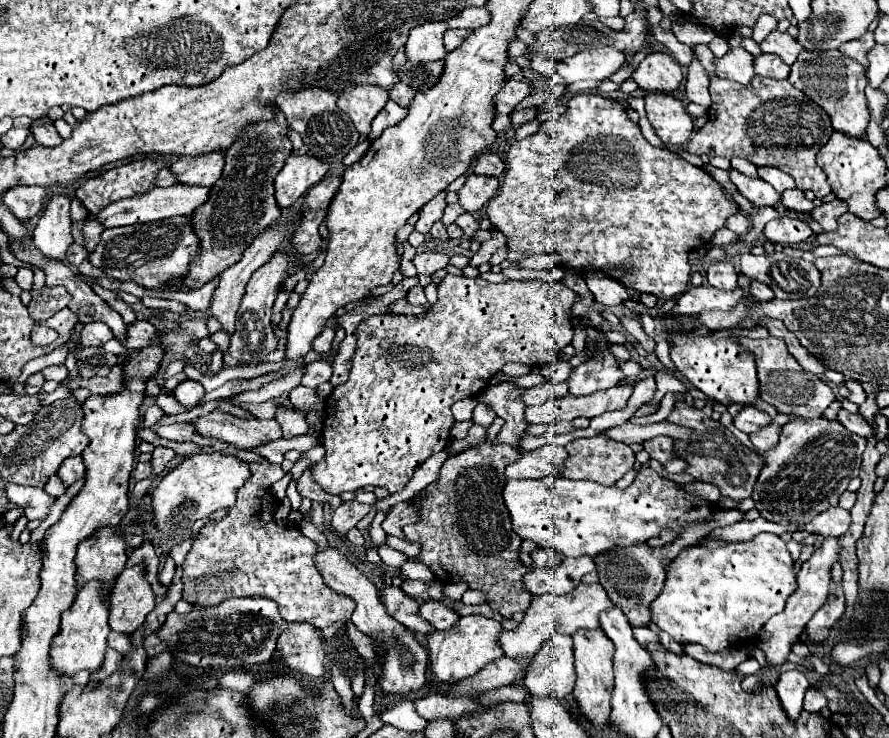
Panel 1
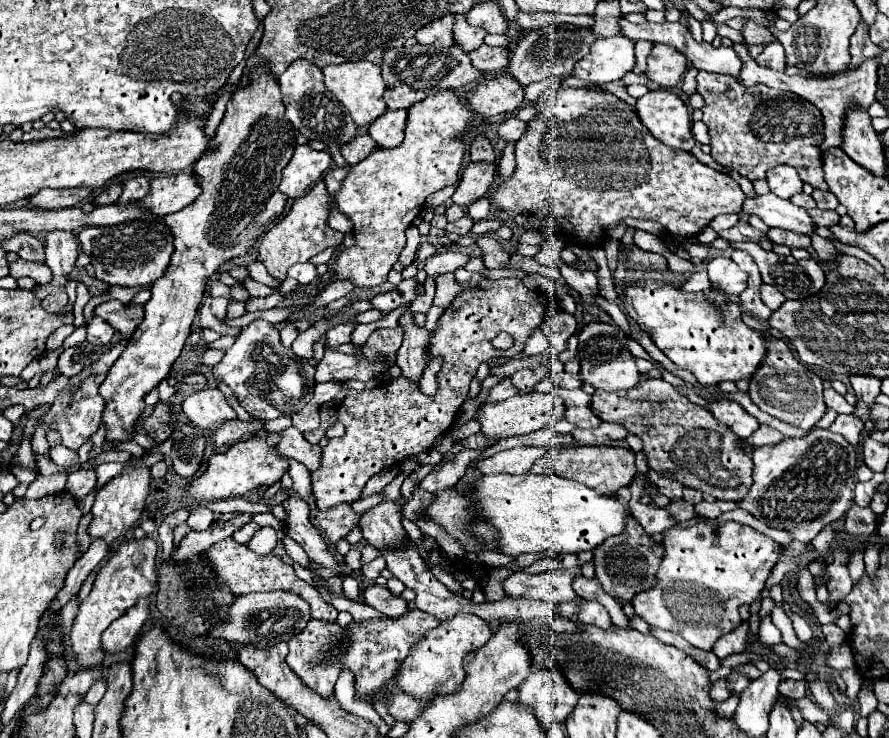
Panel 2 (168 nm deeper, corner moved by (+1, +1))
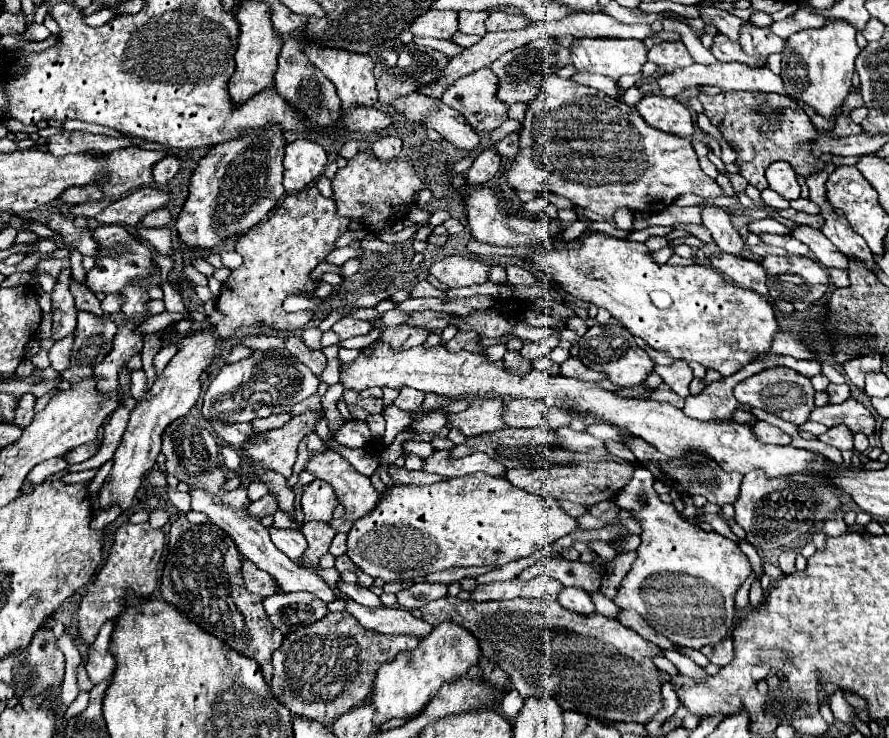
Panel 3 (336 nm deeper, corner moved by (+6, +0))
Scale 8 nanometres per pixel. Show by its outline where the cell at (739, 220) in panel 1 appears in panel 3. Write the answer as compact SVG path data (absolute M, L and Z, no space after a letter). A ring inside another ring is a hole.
M705 207L701 215L703 215L703 225L711 231L713 241L717 243L721 251L731 253L731 255L741 255L745 251L745 241L741 239L739 231L733 229L731 219L725 209Z

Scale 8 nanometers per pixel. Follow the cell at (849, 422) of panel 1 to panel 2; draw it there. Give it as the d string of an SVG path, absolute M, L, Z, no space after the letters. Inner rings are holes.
M838 414L838 418L836 418L834 424L830 426L832 432L842 434L852 446L858 444L862 428L864 428L864 422L862 422L858 416L854 416L854 414Z

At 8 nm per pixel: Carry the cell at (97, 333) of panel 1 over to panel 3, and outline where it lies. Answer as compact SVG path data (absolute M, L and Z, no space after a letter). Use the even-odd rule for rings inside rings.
M79 311L77 329L73 333L71 365L61 373L69 383L79 383L83 377L91 377L95 365L107 357L117 333L117 323L111 317L97 317L95 313Z

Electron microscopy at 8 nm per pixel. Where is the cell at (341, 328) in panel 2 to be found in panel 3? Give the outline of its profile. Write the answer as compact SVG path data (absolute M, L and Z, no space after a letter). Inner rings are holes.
M345 317L341 321L337 321L333 325L333 331L341 337L341 339L349 339L349 337L357 337L357 335L367 335L373 329L371 323L361 321L361 319L353 319L353 317Z

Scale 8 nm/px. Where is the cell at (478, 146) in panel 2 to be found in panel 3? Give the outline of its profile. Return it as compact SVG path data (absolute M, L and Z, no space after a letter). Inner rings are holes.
M409 93L389 107L415 123L435 129L443 139L457 145L459 149L473 151L479 145L479 135L471 129L471 125L467 125L465 117L459 111L447 107L441 99L425 97L423 93Z

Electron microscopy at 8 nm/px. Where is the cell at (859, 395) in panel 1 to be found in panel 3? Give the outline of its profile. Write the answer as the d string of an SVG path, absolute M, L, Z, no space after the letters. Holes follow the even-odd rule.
M830 383L826 391L830 396L831 404L843 403L843 401L846 401L851 395L850 388L846 383L841 385Z

